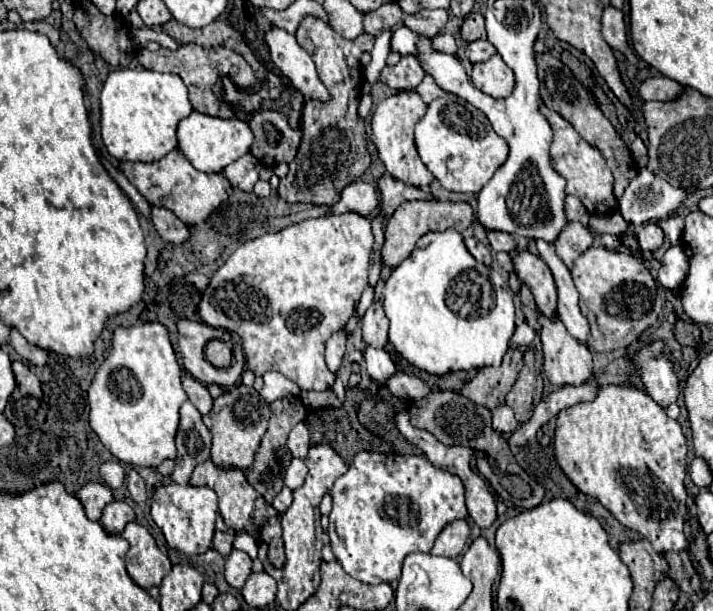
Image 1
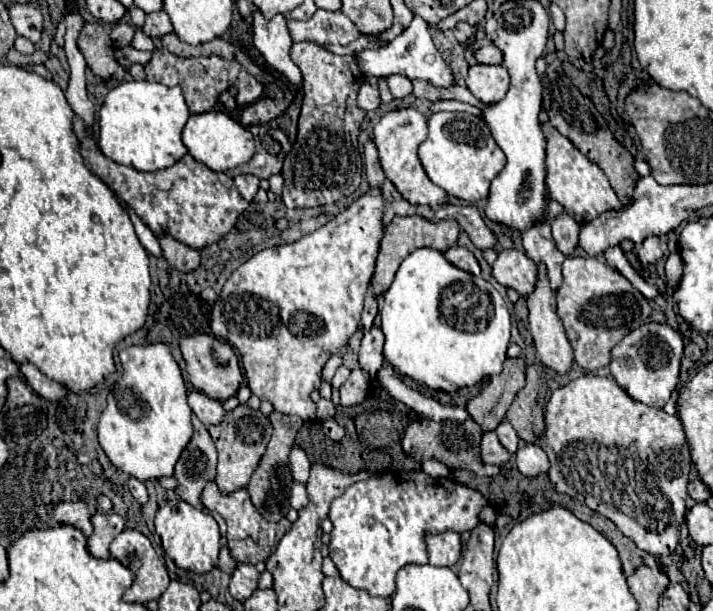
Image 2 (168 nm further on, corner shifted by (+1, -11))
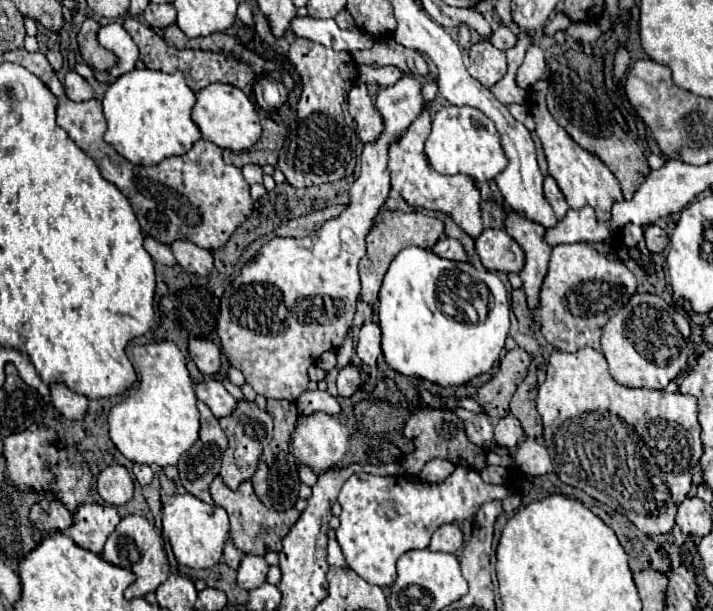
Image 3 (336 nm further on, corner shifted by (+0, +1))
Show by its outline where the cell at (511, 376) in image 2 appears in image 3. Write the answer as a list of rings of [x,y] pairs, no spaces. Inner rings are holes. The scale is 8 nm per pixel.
[[[523,348],[509,350],[503,356],[499,364],[499,372],[477,392],[479,404],[483,406],[487,416],[499,420],[509,414],[509,402],[513,398],[517,384],[527,376],[529,364],[531,364],[531,356]]]

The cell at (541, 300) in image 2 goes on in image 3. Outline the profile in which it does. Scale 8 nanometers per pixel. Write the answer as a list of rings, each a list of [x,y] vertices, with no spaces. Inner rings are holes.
[[[509,210],[505,218],[505,232],[521,246],[525,254],[525,264],[519,276],[523,280],[523,290],[527,294],[529,308],[537,308],[539,290],[547,276],[551,256],[551,246],[543,242],[545,228],[541,224],[535,224],[533,220],[527,220],[521,212]]]

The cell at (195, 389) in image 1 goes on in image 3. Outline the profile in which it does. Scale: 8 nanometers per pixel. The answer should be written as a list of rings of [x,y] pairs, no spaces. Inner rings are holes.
[[[205,380],[195,386],[197,400],[205,402],[217,418],[229,416],[237,408],[237,400],[225,390],[219,380]]]

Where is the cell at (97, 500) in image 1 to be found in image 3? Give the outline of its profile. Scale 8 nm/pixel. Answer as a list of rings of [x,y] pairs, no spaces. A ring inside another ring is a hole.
[[[43,498],[31,506],[29,520],[35,528],[43,532],[55,532],[69,528],[73,524],[73,514],[61,502]]]

